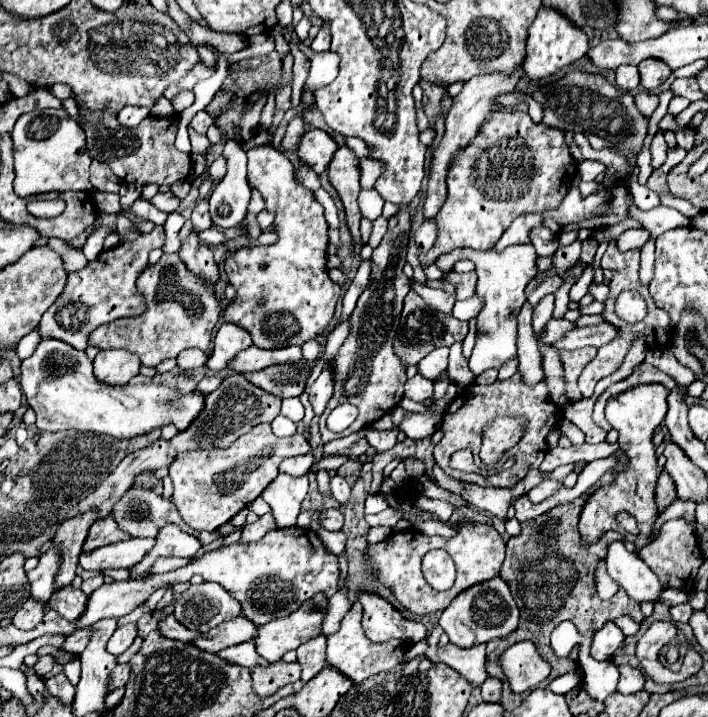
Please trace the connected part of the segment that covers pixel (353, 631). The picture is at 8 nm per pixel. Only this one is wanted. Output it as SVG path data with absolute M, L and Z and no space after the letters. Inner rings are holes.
M354 602L348 614L340 620L338 632L326 638L326 664L338 670L340 674L344 674L348 680L352 680L352 684L358 684L366 680L368 676L394 670L406 652L406 644L400 640L390 640L390 642L380 642L380 644L370 642L364 636L360 620L362 620L362 608L360 608L360 602Z

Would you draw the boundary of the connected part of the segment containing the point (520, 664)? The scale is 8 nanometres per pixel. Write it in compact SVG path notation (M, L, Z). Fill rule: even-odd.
M528 640L508 646L500 654L498 664L504 676L508 678L512 692L532 690L550 674L550 664L538 654L536 646Z

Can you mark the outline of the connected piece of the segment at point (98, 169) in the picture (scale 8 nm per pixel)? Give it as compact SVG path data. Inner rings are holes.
M92 160L90 164L90 184L96 190L108 190L108 192L118 192L120 190L120 180L110 172L106 164L100 164Z

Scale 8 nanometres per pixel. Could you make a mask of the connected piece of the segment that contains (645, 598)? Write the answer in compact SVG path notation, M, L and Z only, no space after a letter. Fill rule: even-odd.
M612 542L606 556L608 574L636 602L658 602L664 586L636 552L628 552L622 542Z

